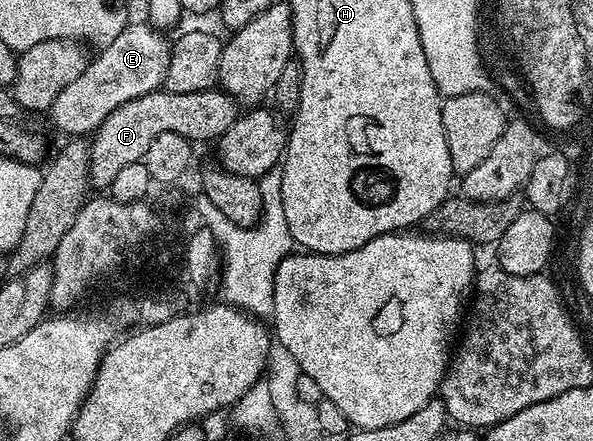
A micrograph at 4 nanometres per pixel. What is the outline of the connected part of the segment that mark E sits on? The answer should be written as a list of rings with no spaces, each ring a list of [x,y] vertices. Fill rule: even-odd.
[[[143,20],[133,23],[132,26],[131,23],[124,25],[117,40],[113,40],[113,44],[102,47],[96,53],[99,55],[96,58],[94,55],[88,61],[85,72],[81,72],[81,76],[77,76],[77,80],[73,80],[73,84],[67,85],[57,96],[57,100],[53,100],[49,111],[52,124],[63,133],[63,136],[90,136],[105,120],[105,116],[109,116],[109,112],[121,108],[121,104],[129,104],[129,100],[137,100],[137,96],[145,96],[149,92],[160,89],[167,80],[167,68],[173,49],[169,38],[167,42],[167,37],[164,31],[156,30],[154,26]]]

